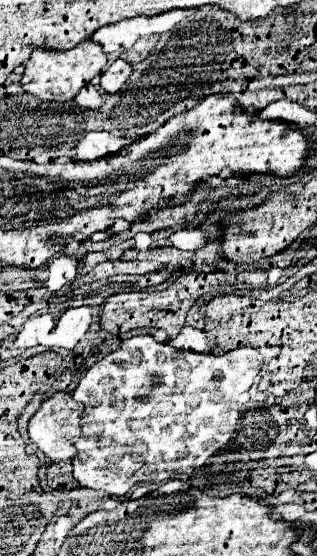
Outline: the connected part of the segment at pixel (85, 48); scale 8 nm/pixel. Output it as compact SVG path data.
M91 39L79 43L73 49L57 51L47 47L33 47L33 53L29 61L25 63L25 73L21 79L21 85L27 93L43 99L43 101L71 101L79 93L81 87L85 87L95 75L103 71L107 65L107 57L99 43L93 43Z

